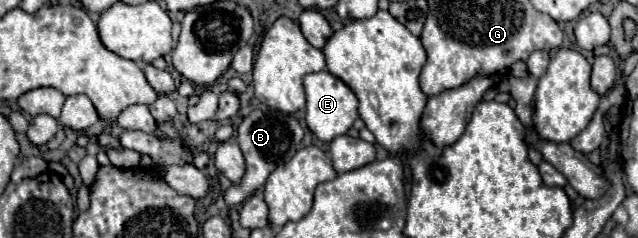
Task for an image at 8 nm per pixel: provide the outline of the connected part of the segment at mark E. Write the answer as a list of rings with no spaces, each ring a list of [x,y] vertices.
[[[330,71],[308,73],[304,77],[304,89],[306,89],[306,125],[320,141],[330,143],[334,137],[344,135],[352,127],[354,119],[358,117],[358,99],[342,79],[338,79]]]

